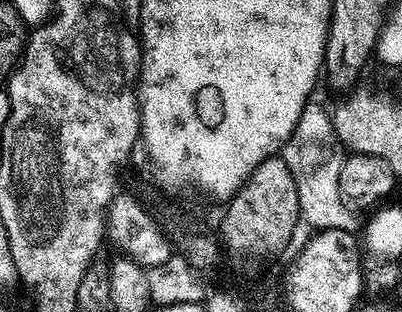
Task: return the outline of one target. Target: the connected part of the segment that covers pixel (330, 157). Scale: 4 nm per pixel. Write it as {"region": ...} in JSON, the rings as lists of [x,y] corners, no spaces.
{"region":[[[306,109],[306,115],[297,121],[295,130],[291,132],[281,148],[283,158],[297,188],[298,206],[302,221],[316,231],[327,229],[343,229],[348,231],[351,210],[342,202],[335,189],[335,175],[341,169],[341,160],[335,150],[337,147],[336,133],[330,119],[324,118],[321,110]]]}

